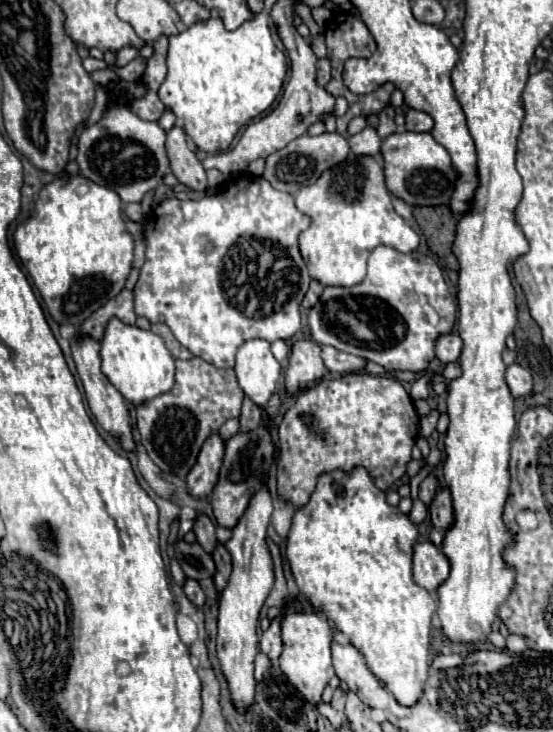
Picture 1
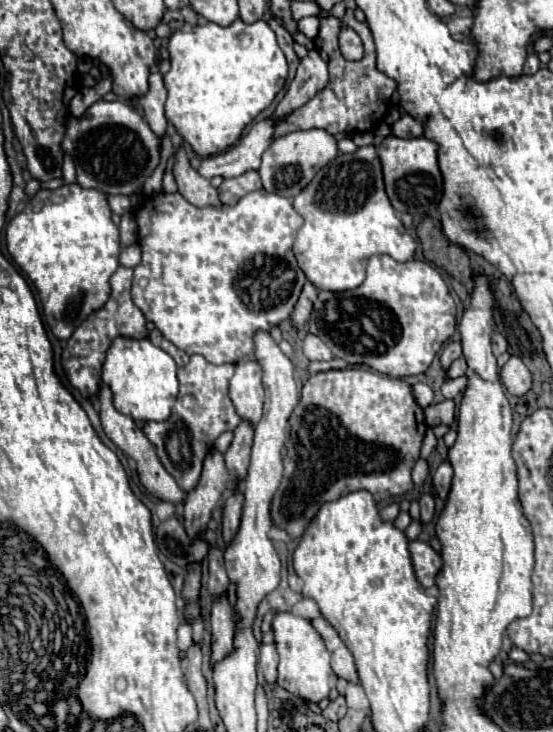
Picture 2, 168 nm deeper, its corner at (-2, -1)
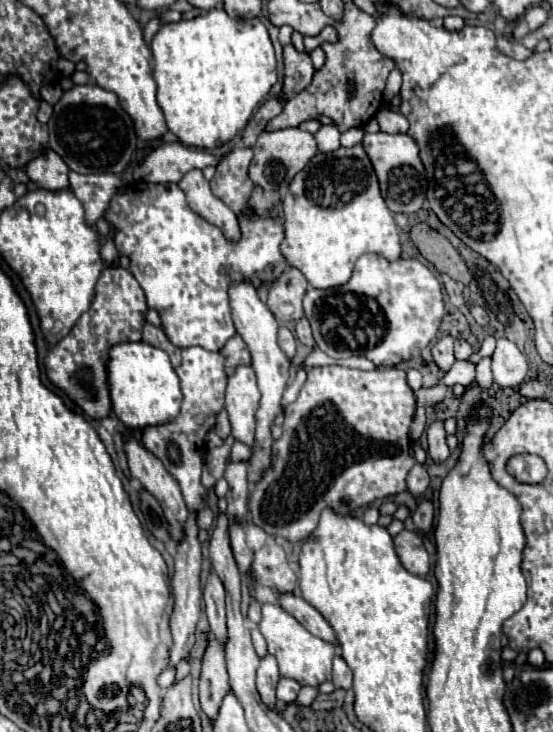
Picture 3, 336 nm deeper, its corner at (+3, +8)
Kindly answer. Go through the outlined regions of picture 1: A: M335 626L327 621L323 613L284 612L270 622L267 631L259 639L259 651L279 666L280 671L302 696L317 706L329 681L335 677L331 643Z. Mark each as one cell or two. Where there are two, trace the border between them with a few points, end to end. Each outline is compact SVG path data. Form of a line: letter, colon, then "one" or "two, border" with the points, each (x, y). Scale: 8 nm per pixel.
A: two, border (282, 615), (280, 618), (282, 650), (276, 661)

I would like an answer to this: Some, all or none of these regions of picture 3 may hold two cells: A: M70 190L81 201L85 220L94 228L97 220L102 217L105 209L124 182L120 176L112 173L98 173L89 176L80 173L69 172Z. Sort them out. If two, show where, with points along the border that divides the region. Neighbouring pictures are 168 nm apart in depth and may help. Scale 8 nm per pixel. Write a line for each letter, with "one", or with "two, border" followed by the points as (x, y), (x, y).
A: one

